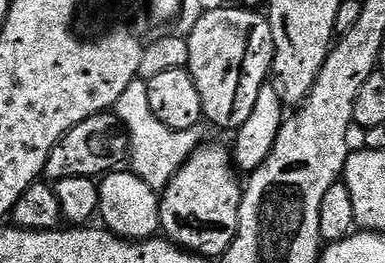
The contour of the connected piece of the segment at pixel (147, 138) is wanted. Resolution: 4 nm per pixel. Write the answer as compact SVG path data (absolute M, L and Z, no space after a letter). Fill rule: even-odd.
M136 80L125 89L124 95L120 95L120 99L114 104L113 112L118 114L130 137L129 168L153 189L159 191L165 189L166 184L176 175L176 171L180 171L185 161L198 150L199 145L203 144L201 128L176 131L160 123L160 119L152 115L152 107L148 103L148 87L144 80Z

